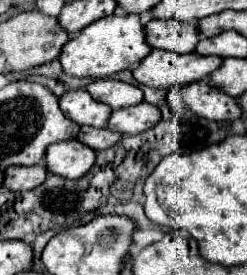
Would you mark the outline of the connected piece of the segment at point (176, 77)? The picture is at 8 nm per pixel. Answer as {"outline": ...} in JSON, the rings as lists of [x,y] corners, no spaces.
{"outline":[[[153,49],[141,63],[133,69],[133,77],[139,85],[171,89],[177,85],[187,85],[205,79],[211,71],[221,65],[219,57],[203,57],[197,53],[171,53]]]}

